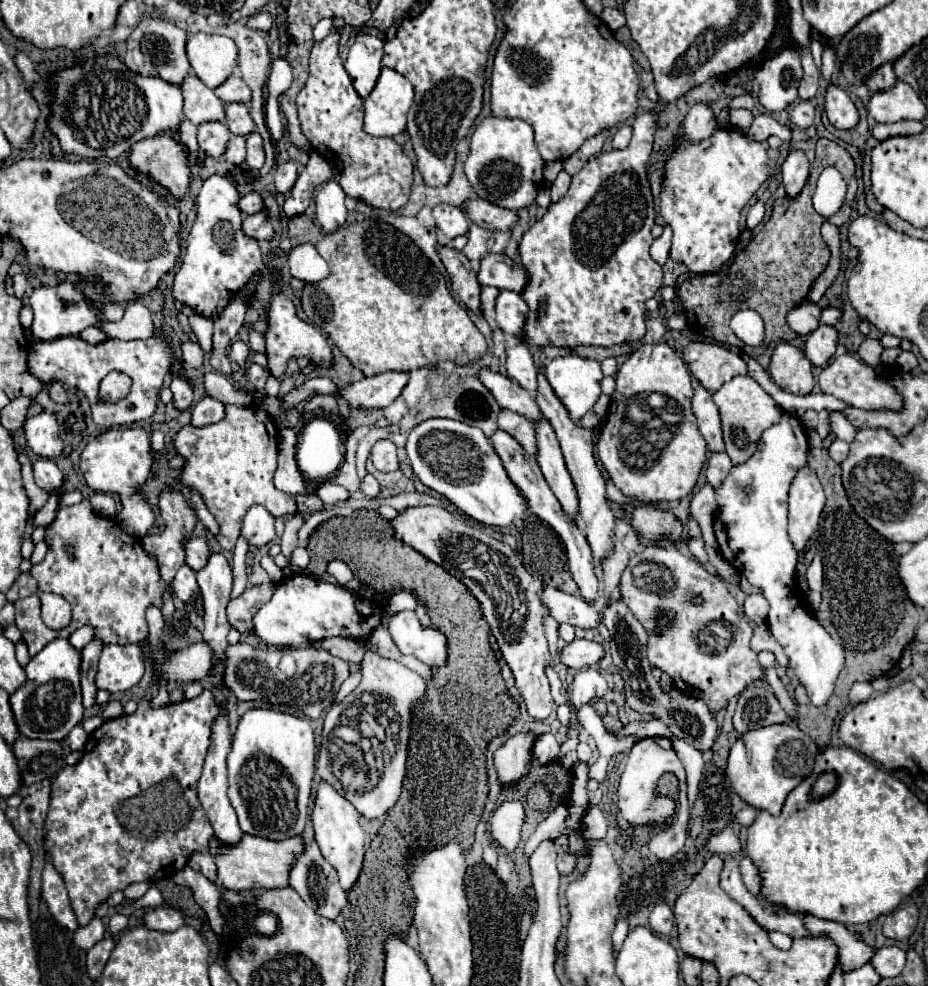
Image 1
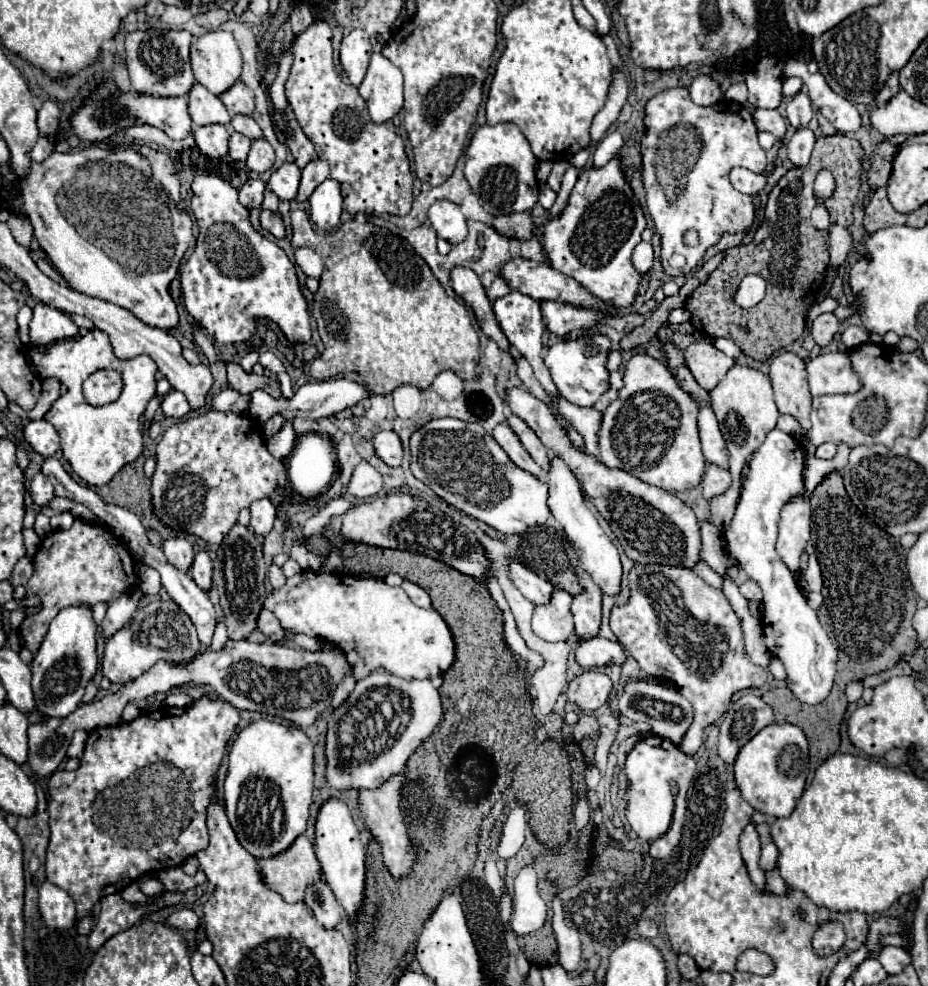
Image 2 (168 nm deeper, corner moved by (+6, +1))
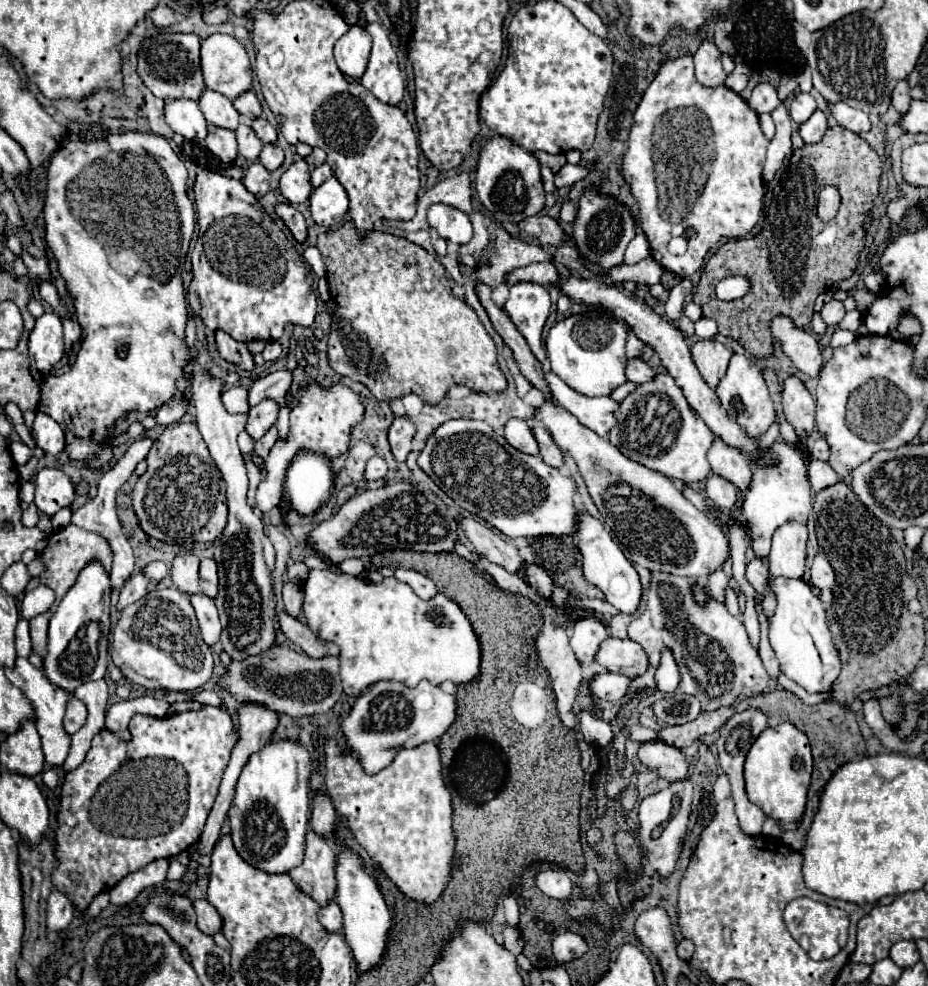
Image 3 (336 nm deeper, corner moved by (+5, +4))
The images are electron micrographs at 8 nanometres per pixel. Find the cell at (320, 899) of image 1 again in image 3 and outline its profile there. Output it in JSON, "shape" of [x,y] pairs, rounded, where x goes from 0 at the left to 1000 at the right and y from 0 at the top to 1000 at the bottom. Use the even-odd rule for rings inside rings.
{"shape":[[[357,914],[352,920],[348,920],[344,924],[344,934],[355,946],[365,946],[370,940],[370,930],[367,930],[365,918],[361,914]]]}

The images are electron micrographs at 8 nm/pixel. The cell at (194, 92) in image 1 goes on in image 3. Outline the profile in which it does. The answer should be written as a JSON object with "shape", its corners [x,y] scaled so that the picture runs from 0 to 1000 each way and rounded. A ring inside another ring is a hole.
{"shape":[[[221,90],[217,100],[214,100],[214,109],[217,109],[225,127],[240,129],[240,131],[251,131],[251,133],[255,131],[258,115],[251,109],[251,104],[245,98],[240,98],[238,94]]]}

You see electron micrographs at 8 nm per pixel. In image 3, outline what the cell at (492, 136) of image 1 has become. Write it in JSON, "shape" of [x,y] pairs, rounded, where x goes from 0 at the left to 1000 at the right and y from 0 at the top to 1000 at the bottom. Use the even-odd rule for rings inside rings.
{"shape":[[[538,137],[525,143],[518,151],[512,173],[512,192],[518,206],[529,214],[533,224],[542,228],[557,228],[568,220],[581,218],[587,210],[587,194],[581,175],[581,163],[564,149]]]}

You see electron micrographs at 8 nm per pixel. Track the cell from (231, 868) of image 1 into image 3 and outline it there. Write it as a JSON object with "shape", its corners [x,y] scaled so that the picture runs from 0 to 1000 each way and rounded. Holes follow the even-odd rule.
{"shape":[[[333,843],[329,871],[322,879],[311,883],[311,889],[348,920],[363,908],[361,879],[363,867],[357,855],[352,855],[352,851],[344,849],[342,845]]]}

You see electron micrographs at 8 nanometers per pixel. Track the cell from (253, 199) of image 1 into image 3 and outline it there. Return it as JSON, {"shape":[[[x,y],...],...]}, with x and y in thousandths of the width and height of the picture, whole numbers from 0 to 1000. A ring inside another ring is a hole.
{"shape":[[[270,165],[268,171],[264,173],[264,180],[262,180],[262,186],[266,188],[266,192],[270,196],[275,196],[275,200],[283,200],[288,194],[290,194],[290,173],[279,165]]]}

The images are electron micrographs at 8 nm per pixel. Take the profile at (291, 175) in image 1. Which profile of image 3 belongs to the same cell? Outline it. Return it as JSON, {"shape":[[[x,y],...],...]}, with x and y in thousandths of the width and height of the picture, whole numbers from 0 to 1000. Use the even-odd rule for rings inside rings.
{"shape":[[[324,161],[320,165],[316,165],[305,177],[303,177],[303,196],[305,200],[316,206],[316,208],[322,208],[322,206],[331,206],[333,204],[333,198],[337,194],[337,188],[335,188],[335,175],[333,175],[333,169],[331,169],[331,163]]]}

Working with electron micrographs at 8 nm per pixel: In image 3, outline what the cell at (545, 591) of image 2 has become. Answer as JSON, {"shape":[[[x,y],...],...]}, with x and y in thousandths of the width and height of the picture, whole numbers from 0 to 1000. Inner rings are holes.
{"shape":[[[495,522],[495,534],[501,539],[503,547],[510,551],[516,563],[529,565],[529,569],[542,573],[544,577],[551,577],[551,581],[559,581],[564,565],[553,553],[544,551],[536,541],[531,541],[529,534],[512,528],[510,524],[497,524],[497,522]]]}

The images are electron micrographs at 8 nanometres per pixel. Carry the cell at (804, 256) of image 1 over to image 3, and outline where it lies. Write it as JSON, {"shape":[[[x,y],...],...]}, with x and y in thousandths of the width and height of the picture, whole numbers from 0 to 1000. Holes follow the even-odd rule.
{"shape":[[[902,127],[895,129],[889,139],[883,145],[870,145],[863,151],[857,151],[850,169],[842,177],[842,190],[835,190],[833,206],[829,210],[831,218],[822,224],[822,234],[818,234],[811,240],[801,242],[788,242],[786,246],[777,248],[775,255],[762,265],[762,275],[758,275],[755,285],[747,297],[747,305],[758,309],[758,319],[768,322],[775,330],[775,338],[779,342],[788,342],[794,348],[798,348],[807,358],[811,358],[816,364],[827,364],[833,358],[833,342],[829,336],[831,322],[844,317],[850,319],[861,332],[867,332],[874,328],[876,322],[876,309],[880,299],[895,293],[900,287],[915,283],[919,275],[926,269],[928,255],[932,251],[934,240],[934,228],[939,226],[939,212],[941,202],[947,198],[947,184],[949,184],[949,161],[939,151],[939,147],[926,139],[919,133],[913,133],[911,129]],[[891,188],[898,188],[906,196],[906,212],[900,218],[900,222],[887,226],[880,220],[880,200],[883,194]],[[781,281],[803,281],[809,287],[809,293],[805,299],[792,305],[775,305],[770,301],[770,289]]]}

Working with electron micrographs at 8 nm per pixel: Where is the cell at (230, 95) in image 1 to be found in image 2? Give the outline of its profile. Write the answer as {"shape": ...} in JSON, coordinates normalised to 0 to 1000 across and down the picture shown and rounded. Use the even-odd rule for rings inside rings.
{"shape":[[[254,81],[254,85],[239,93],[235,99],[248,116],[272,116],[274,112],[274,93],[259,81]]]}

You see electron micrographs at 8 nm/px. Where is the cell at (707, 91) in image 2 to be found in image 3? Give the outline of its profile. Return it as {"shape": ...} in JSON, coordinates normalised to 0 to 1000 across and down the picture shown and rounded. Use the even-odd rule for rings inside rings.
{"shape":[[[758,35],[755,46],[749,54],[749,78],[758,82],[758,86],[779,86],[781,84],[781,72],[777,68],[777,52],[773,50],[770,42],[762,35]]]}

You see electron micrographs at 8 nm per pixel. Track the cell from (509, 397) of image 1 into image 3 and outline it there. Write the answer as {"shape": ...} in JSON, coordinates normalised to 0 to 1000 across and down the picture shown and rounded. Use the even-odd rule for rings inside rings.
{"shape":[[[587,407],[585,413],[579,415],[577,425],[587,429],[598,449],[622,468],[648,524],[684,571],[699,579],[760,589],[788,565],[783,543],[762,524],[762,520],[740,508],[721,484],[676,466],[658,447],[626,431],[611,415],[596,407]]]}

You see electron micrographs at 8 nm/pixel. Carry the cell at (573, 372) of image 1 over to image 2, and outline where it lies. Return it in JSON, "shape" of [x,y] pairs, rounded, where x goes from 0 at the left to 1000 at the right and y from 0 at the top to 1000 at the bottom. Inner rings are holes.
{"shape":[[[631,339],[631,343],[601,347],[593,351],[586,369],[591,371],[595,385],[606,400],[608,406],[614,410],[636,414],[657,391],[655,391],[655,375],[653,375],[653,361],[655,361],[657,345],[649,339]]]}

